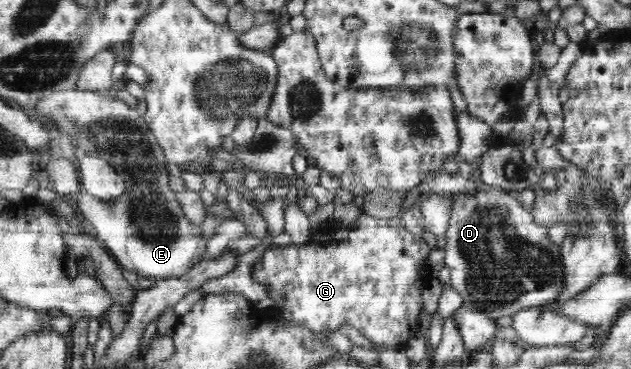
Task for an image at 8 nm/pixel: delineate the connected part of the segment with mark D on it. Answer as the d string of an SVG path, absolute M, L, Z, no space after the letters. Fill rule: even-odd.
M492 186L487 193L464 195L453 193L453 207L446 233L444 263L451 270L448 285L463 298L464 308L479 311L491 318L507 317L528 307L553 302L566 286L566 269L561 251L547 237L547 227L533 223L533 213L527 213L513 197Z

